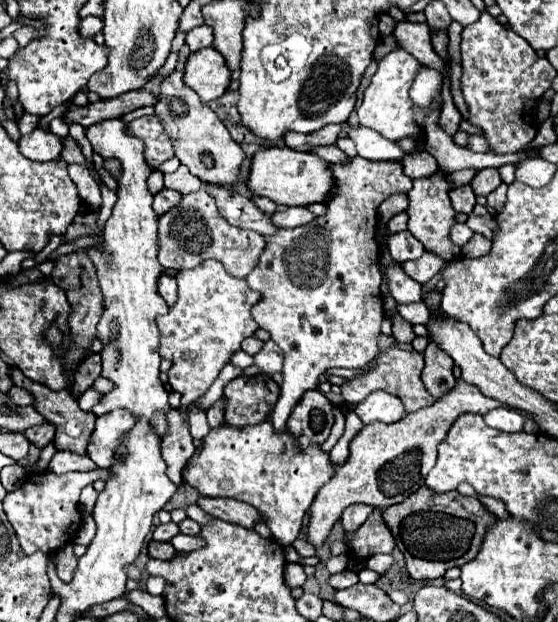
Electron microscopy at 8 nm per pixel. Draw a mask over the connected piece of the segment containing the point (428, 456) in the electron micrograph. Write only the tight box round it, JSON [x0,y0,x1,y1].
[307,378,499,546]

